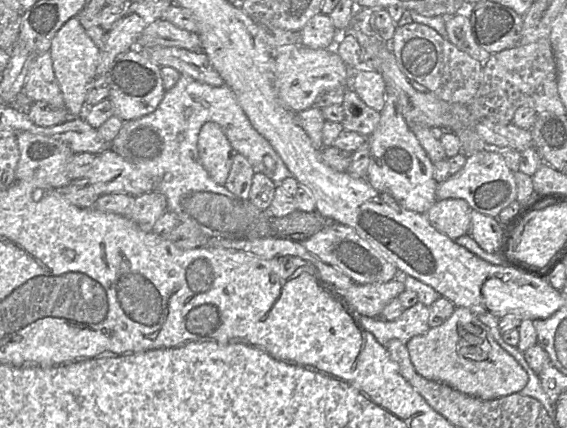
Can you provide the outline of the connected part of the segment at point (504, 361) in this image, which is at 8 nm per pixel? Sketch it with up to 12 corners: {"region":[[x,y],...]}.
{"region":[[456,307],[411,338],[415,370],[481,400],[526,371],[477,315]]}

